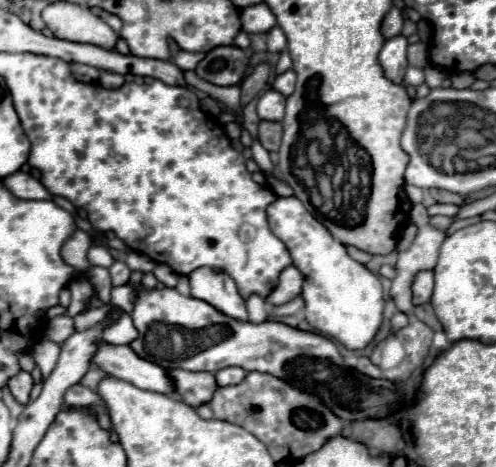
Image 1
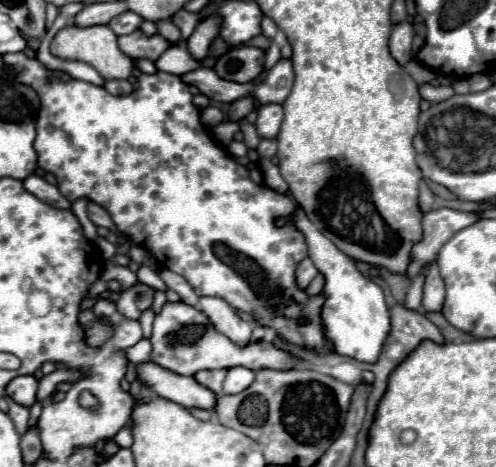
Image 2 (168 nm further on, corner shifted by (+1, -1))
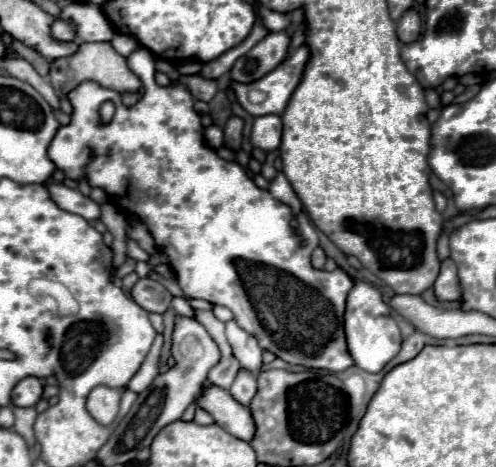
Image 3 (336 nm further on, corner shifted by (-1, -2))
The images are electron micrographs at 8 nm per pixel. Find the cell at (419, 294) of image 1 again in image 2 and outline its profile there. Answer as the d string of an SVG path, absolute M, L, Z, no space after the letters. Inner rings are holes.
M434 262L428 270L426 276L426 284L424 284L424 300L422 306L426 312L440 312L444 306L444 298L446 298L446 288L444 288L444 280L438 272L438 264Z

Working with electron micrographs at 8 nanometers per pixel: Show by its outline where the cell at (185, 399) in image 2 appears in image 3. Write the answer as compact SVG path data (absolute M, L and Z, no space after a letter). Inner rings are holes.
M216 385L204 387L196 397L196 405L208 411L214 421L238 439L250 441L254 437L254 421L248 407L240 405L232 395Z

